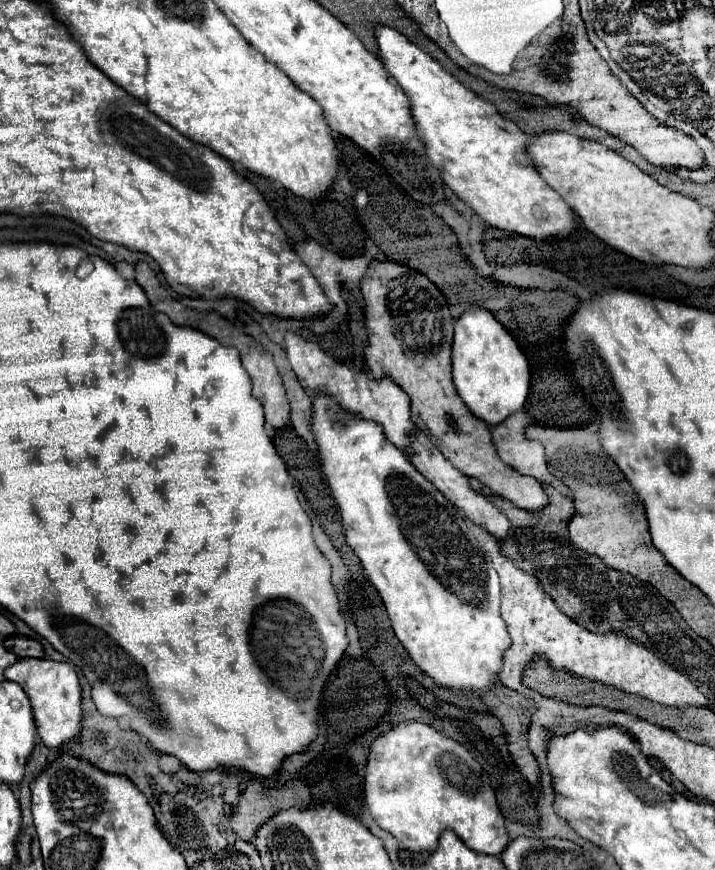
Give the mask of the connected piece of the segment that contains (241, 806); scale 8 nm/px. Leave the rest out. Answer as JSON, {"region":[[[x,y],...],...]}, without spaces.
{"region":[[[298,779],[286,781],[284,787],[278,787],[278,789],[266,789],[266,787],[262,787],[258,781],[254,781],[254,783],[250,783],[250,785],[246,787],[246,791],[240,795],[240,803],[232,809],[230,825],[232,825],[234,833],[236,833],[238,837],[242,837],[242,841],[248,841],[248,843],[250,843],[250,841],[256,837],[258,829],[260,829],[270,817],[274,817],[278,811],[282,811],[282,809],[292,809],[292,807],[296,807],[296,809],[308,809],[310,803],[312,803],[310,789],[308,789],[302,781],[298,781]]]}

